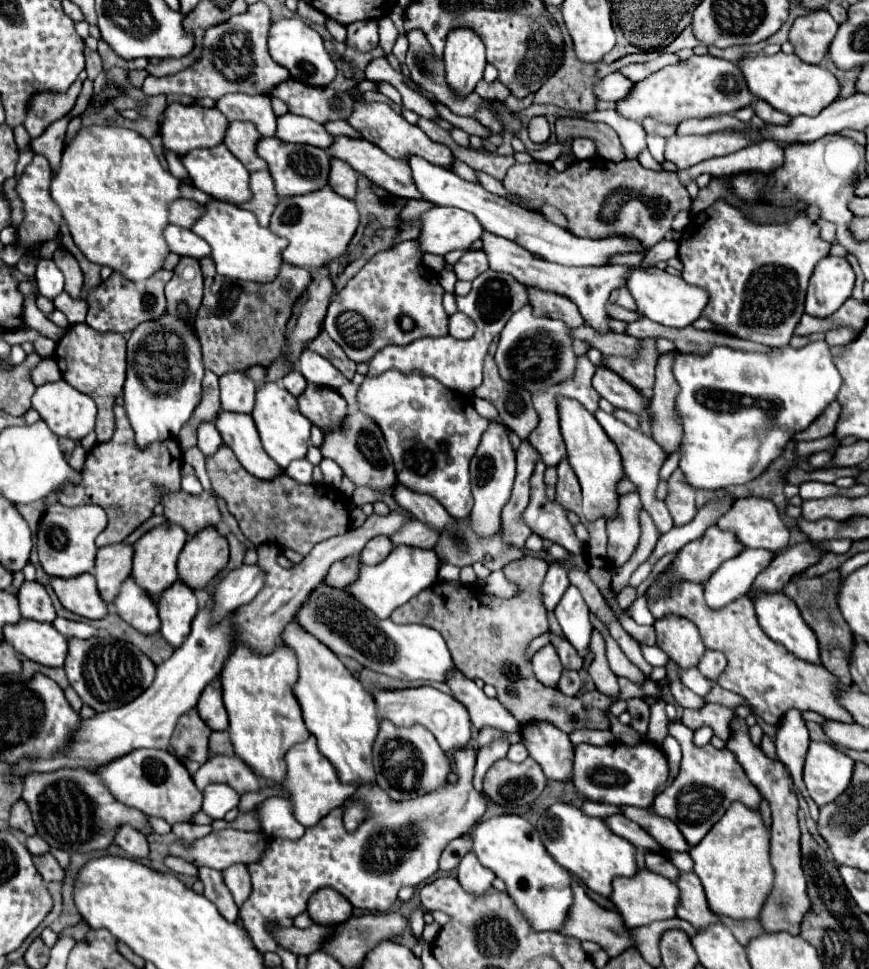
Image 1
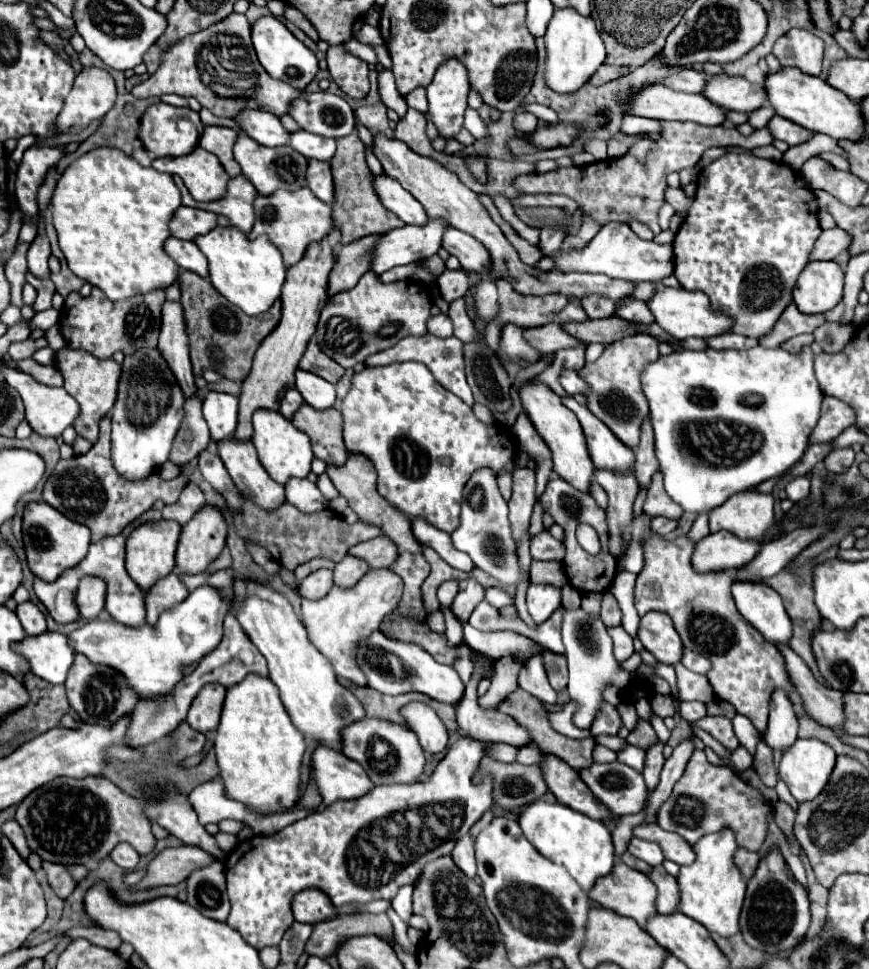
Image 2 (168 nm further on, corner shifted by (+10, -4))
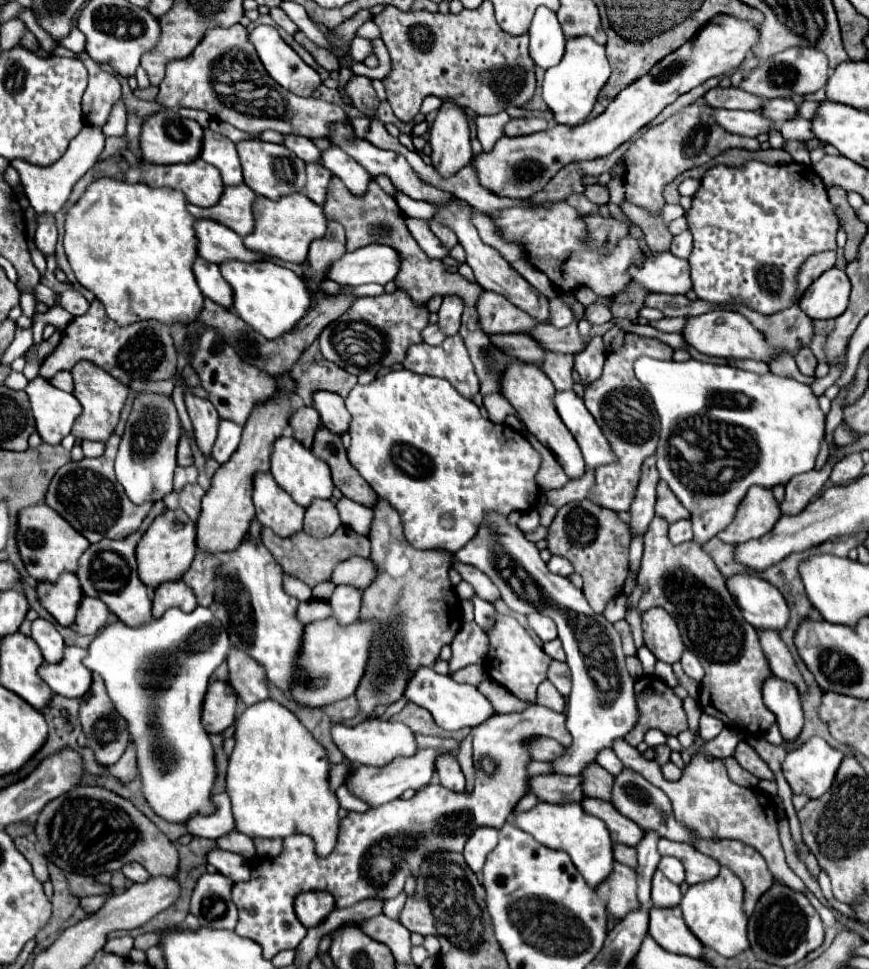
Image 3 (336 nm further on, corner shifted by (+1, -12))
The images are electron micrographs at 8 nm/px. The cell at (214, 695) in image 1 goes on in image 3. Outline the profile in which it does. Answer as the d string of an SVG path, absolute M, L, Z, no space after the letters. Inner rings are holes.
M214 681L208 685L202 711L202 723L208 733L224 733L234 723L236 699L228 681Z

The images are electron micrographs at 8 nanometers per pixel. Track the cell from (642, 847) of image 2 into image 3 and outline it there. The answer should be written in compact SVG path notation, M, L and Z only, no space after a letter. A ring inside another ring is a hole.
M662 857L658 869L676 885L684 883L684 865L676 857Z

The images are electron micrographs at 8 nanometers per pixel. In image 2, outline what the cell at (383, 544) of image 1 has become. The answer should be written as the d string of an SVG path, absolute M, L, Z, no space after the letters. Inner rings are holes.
M343 557L343 561L339 561L333 569L335 573L335 585L339 587L351 587L355 585L365 573L369 571L369 565L365 565L365 561L361 561L361 557Z

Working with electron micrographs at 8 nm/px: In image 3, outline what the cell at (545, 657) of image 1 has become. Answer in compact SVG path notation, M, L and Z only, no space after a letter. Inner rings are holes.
M548 679L538 687L538 701L536 703L544 705L544 707L548 707L552 711L558 711L558 713L562 713L564 707L566 707L564 697L558 693L558 689Z

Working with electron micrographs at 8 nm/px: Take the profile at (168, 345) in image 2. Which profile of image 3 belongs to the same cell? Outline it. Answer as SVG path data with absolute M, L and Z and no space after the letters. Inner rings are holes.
M186 391L186 409L188 409L190 421L192 421L196 445L202 451L202 455L206 459L210 459L212 457L212 445L214 445L216 435L218 435L220 417L218 417L218 413L210 401L194 397L188 391Z

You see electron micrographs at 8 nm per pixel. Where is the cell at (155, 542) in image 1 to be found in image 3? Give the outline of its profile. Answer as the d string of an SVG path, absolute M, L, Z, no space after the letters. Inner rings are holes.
M166 509L166 513L158 515L148 531L142 535L138 547L136 547L136 559L138 559L138 573L142 583L146 583L150 589L156 589L160 583L170 579L180 579L186 569L190 567L192 559L196 555L196 523L182 513L182 509Z

